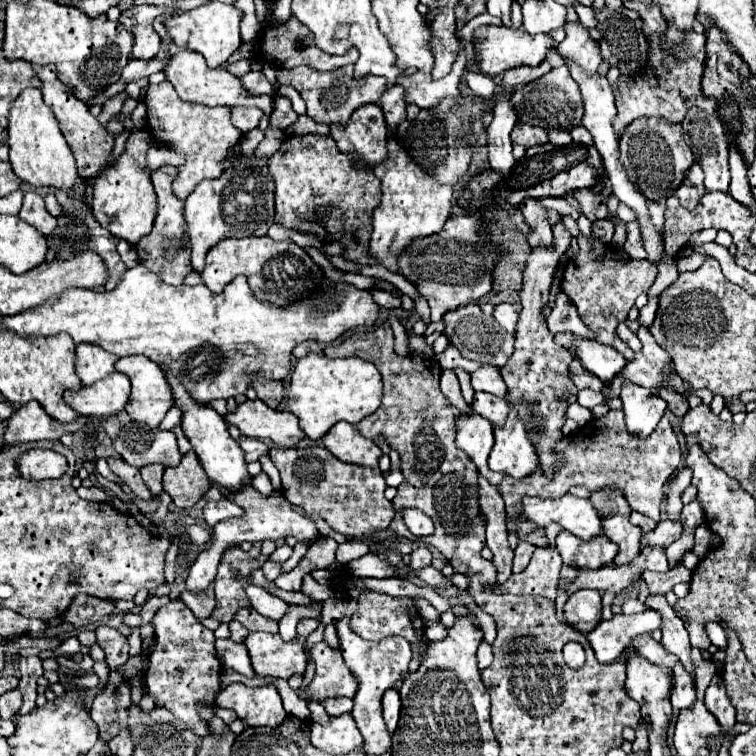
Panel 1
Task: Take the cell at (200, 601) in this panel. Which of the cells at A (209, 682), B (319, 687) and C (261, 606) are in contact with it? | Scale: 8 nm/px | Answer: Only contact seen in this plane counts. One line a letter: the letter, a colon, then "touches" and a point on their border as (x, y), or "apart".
A: touches (189, 608)
B: apart
C: apart

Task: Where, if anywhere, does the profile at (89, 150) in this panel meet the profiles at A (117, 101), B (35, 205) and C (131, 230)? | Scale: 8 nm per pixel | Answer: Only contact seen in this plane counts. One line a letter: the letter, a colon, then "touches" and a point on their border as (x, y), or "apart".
A: touches (100, 122)
B: apart
C: touches (101, 170)

